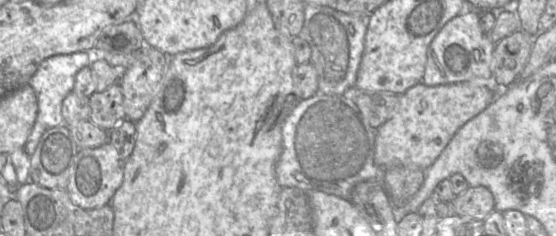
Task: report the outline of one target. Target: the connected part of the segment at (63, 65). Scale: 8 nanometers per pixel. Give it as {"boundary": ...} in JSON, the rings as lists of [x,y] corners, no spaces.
{"boundary":[[[79,51],[71,54],[54,55],[42,61],[29,81],[29,85],[36,93],[38,101],[37,117],[32,131],[24,145],[25,152],[32,156],[43,133],[53,127],[66,125],[62,115],[62,102],[73,90],[75,76],[83,67],[90,66],[92,52]]]}

